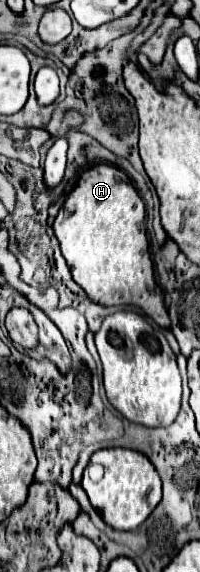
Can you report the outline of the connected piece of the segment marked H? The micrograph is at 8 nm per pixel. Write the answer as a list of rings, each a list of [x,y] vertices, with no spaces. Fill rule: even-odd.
[[[105,163],[83,171],[75,189],[67,195],[53,229],[73,281],[79,283],[95,303],[105,307],[137,305],[161,329],[171,329],[163,291],[155,281],[155,269],[149,255],[145,203],[125,171]]]

